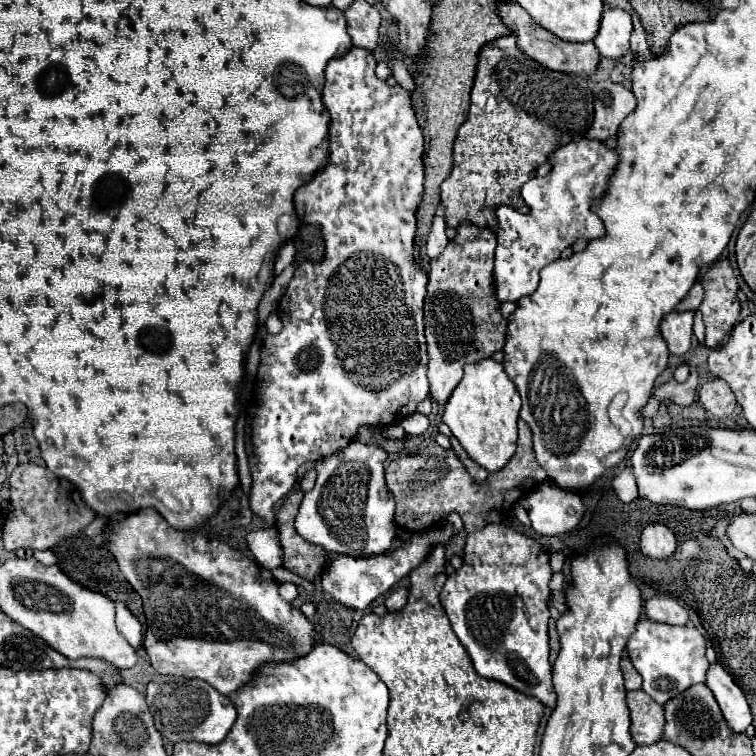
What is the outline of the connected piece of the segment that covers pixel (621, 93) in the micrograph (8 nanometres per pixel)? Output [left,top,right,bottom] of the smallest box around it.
[588,80,636,142]

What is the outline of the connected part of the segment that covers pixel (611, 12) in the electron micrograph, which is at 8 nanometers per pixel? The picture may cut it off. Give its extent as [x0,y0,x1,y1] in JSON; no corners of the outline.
[594,8,632,60]

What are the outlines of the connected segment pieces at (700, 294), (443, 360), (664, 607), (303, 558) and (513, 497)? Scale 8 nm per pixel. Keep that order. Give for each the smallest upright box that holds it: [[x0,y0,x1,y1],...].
[[676,282,704,312],[424,220,508,404],[644,598,688,626],[276,490,328,582],[386,420,546,532]]

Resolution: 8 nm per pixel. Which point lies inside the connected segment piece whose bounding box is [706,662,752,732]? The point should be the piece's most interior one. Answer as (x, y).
(732, 701)

